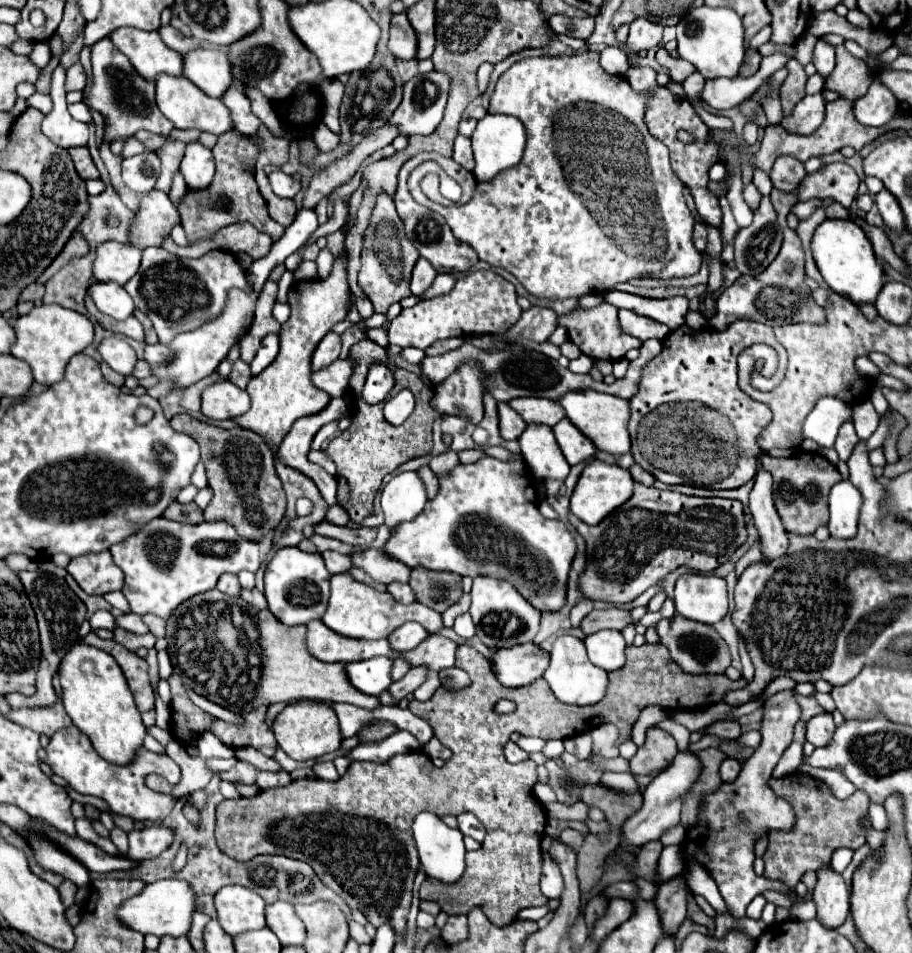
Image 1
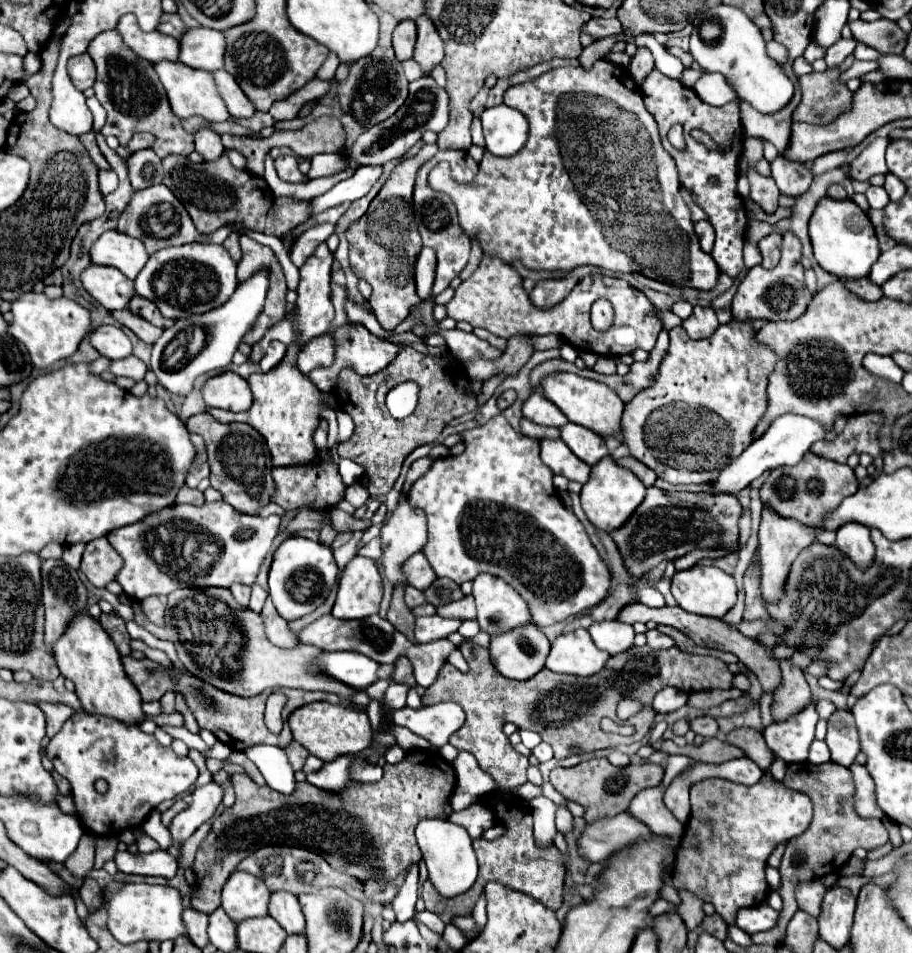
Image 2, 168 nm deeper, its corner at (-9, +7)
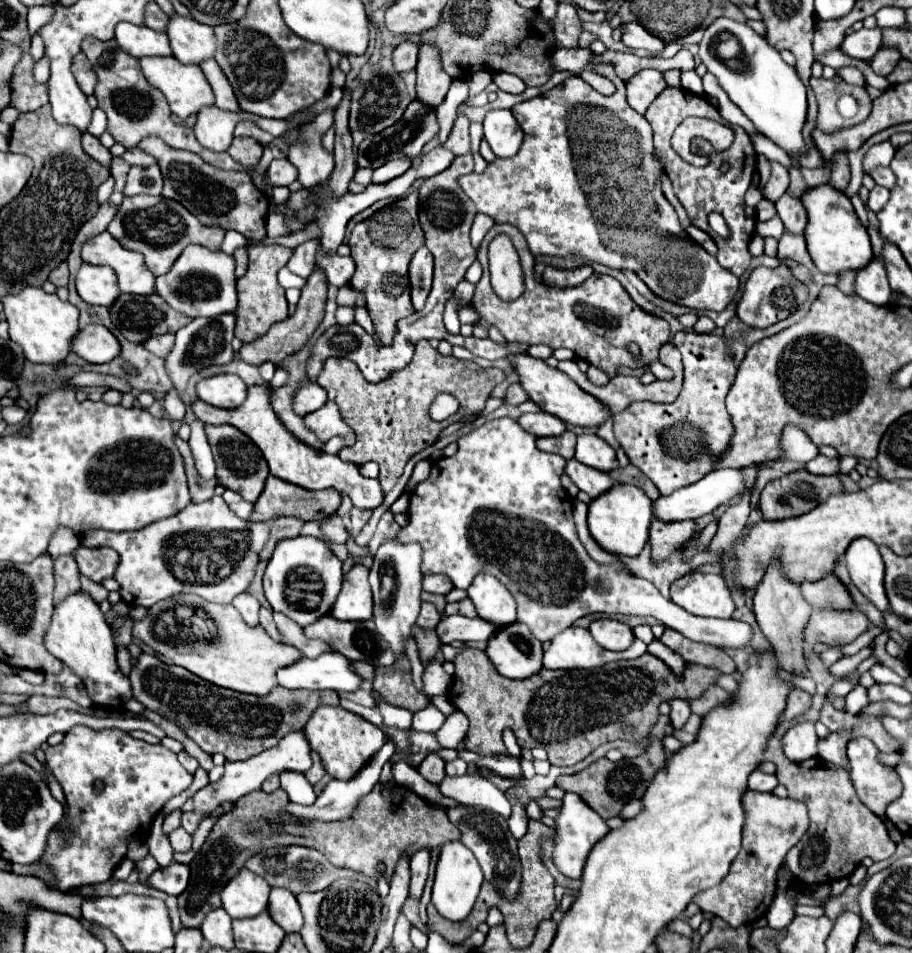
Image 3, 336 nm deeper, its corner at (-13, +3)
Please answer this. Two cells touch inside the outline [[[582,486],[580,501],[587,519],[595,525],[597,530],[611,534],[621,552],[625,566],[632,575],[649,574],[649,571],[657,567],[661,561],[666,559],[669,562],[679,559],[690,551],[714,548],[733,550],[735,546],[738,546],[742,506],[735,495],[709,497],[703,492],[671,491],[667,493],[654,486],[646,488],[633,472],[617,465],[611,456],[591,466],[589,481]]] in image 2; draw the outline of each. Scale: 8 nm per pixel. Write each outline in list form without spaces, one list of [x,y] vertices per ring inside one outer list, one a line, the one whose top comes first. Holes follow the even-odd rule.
[[[611,456],[591,466],[589,481],[582,486],[580,501],[583,511],[596,529],[605,533],[612,533],[623,527],[635,514],[635,510],[643,503],[646,496],[643,482],[629,469],[617,465]]]
[[[651,486],[646,488],[645,500],[637,507],[635,514],[629,518],[629,521],[623,527],[610,534],[621,552],[628,571],[632,575],[643,576],[649,574],[649,571],[657,567],[661,561],[666,559],[669,562],[679,559],[679,557],[687,555],[690,551],[714,548],[733,550],[735,546],[738,546],[741,513],[742,506],[735,495],[709,497],[708,494],[703,492],[671,491],[667,493],[662,489],[658,489],[658,487]]]

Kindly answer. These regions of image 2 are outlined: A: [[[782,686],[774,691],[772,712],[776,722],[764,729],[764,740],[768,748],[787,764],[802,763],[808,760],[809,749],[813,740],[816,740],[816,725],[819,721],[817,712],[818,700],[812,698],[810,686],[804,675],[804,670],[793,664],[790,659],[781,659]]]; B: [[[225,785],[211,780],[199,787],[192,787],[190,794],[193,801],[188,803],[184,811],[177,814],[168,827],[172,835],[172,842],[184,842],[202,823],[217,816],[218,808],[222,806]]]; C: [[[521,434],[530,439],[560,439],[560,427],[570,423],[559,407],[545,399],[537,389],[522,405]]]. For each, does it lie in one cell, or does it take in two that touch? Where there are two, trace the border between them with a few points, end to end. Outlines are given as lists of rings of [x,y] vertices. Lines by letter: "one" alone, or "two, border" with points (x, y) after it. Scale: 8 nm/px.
A: two, border (812, 698), (801, 710), (790, 714), (782, 721), (776, 722)
B: one
C: two, border (523, 418), (539, 425), (559, 428)

